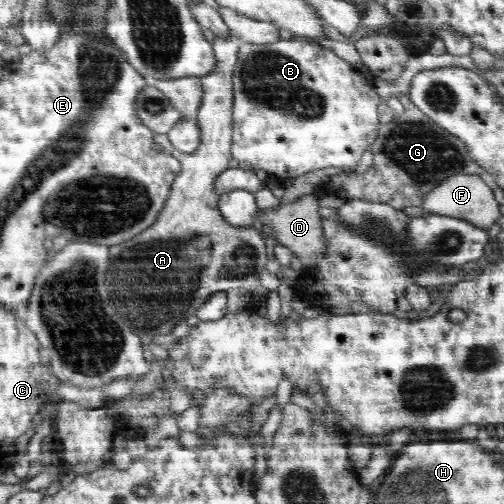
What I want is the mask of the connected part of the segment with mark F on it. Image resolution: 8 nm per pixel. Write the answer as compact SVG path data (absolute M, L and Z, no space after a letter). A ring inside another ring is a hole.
M476 174L448 175L448 178L437 184L436 188L424 197L421 204L425 213L464 219L484 230L487 228L496 230L496 220L501 215L499 206L500 204L494 199L492 188Z

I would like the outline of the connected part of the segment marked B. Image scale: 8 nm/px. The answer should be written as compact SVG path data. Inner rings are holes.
M295 36L291 40L278 40L270 44L249 44L244 43L240 46L239 56L236 66L233 70L233 113L232 113L232 160L235 165L244 165L247 168L266 170L270 178L278 181L281 178L296 178L306 174L311 170L334 167L337 172L348 173L356 168L362 155L366 152L369 144L366 140L368 132L378 130L380 121L378 119L378 106L380 106L380 97L371 79L363 78L359 70L352 64L336 56L328 48L324 48L319 42L312 39L307 42L300 40Z

